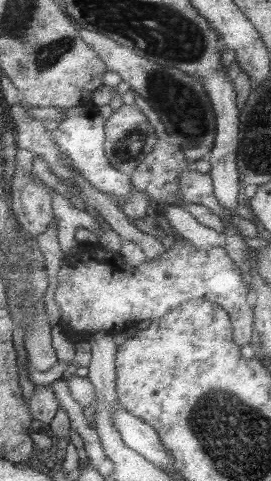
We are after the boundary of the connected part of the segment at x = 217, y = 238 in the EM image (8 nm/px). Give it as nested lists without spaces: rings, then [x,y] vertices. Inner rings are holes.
[[[170,204],[159,215],[162,221],[176,230],[177,236],[184,237],[201,249],[212,249],[224,245],[224,235],[204,227],[199,219],[191,215],[185,208]]]

